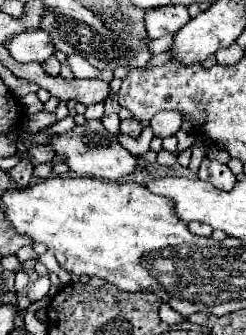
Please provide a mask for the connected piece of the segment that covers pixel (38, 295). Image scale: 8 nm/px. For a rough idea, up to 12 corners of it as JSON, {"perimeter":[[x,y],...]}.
{"perimeter":[[49,276],[38,278],[30,285],[28,296],[39,301],[48,295]]}

